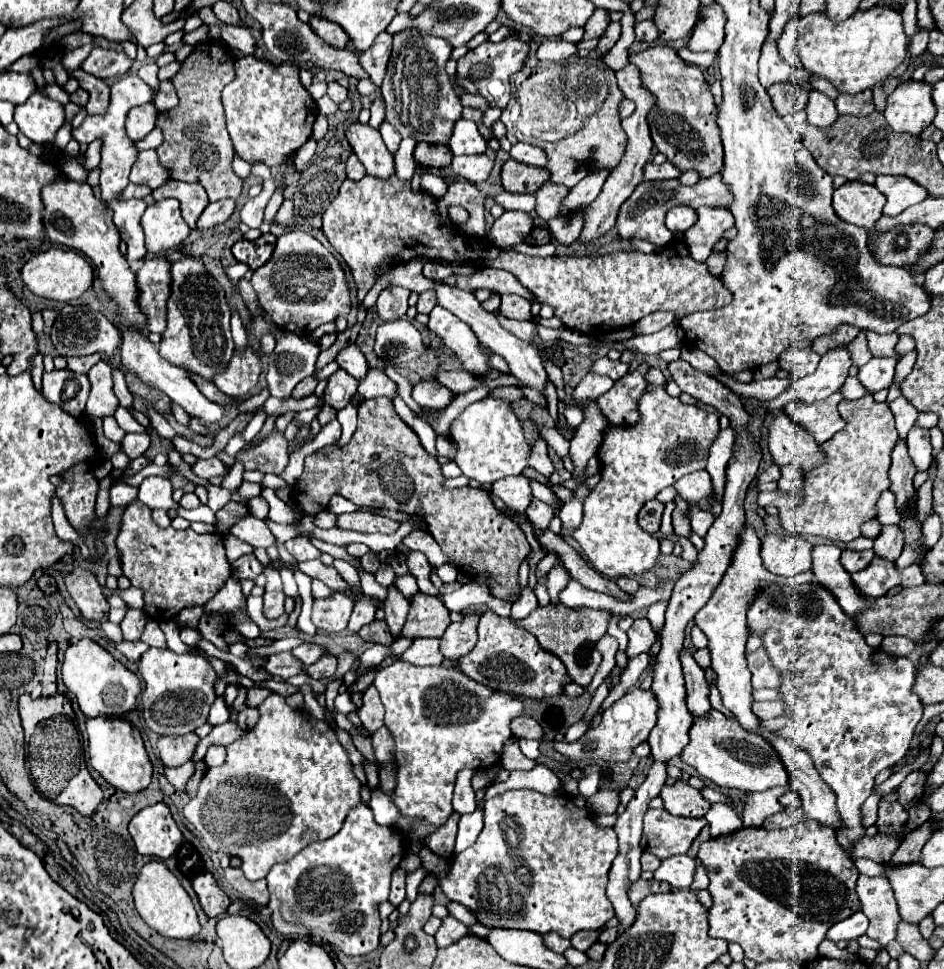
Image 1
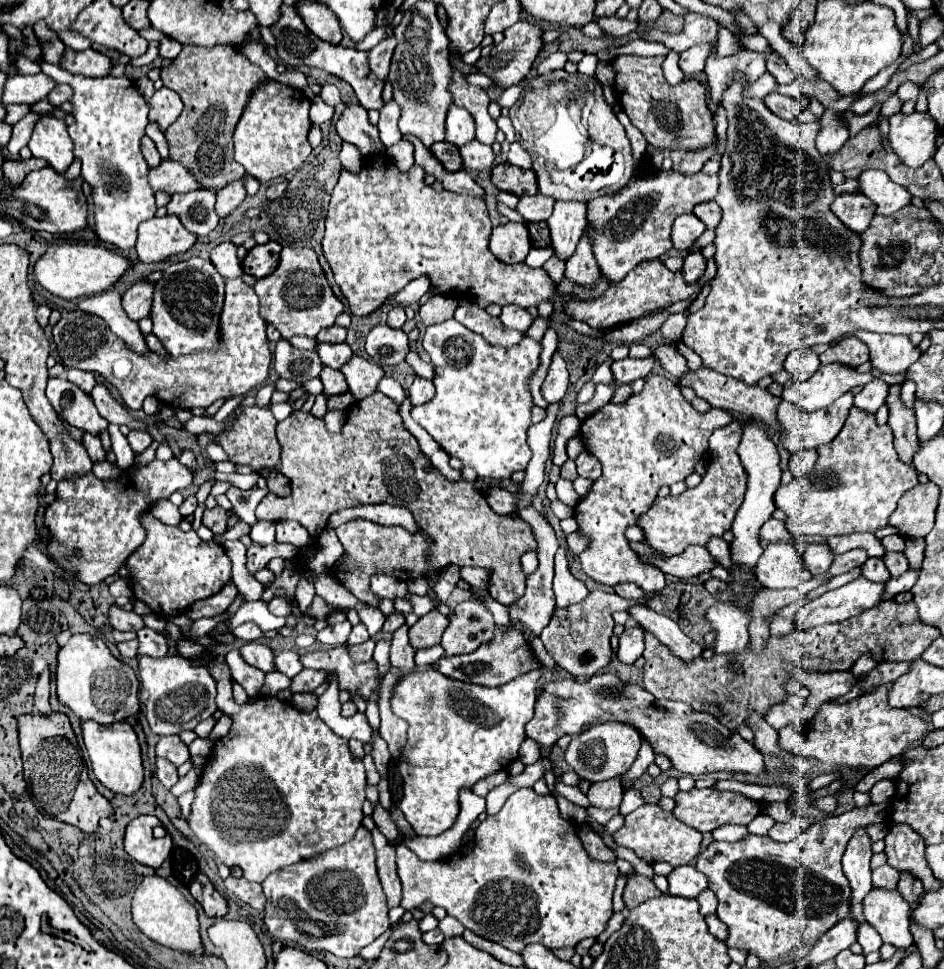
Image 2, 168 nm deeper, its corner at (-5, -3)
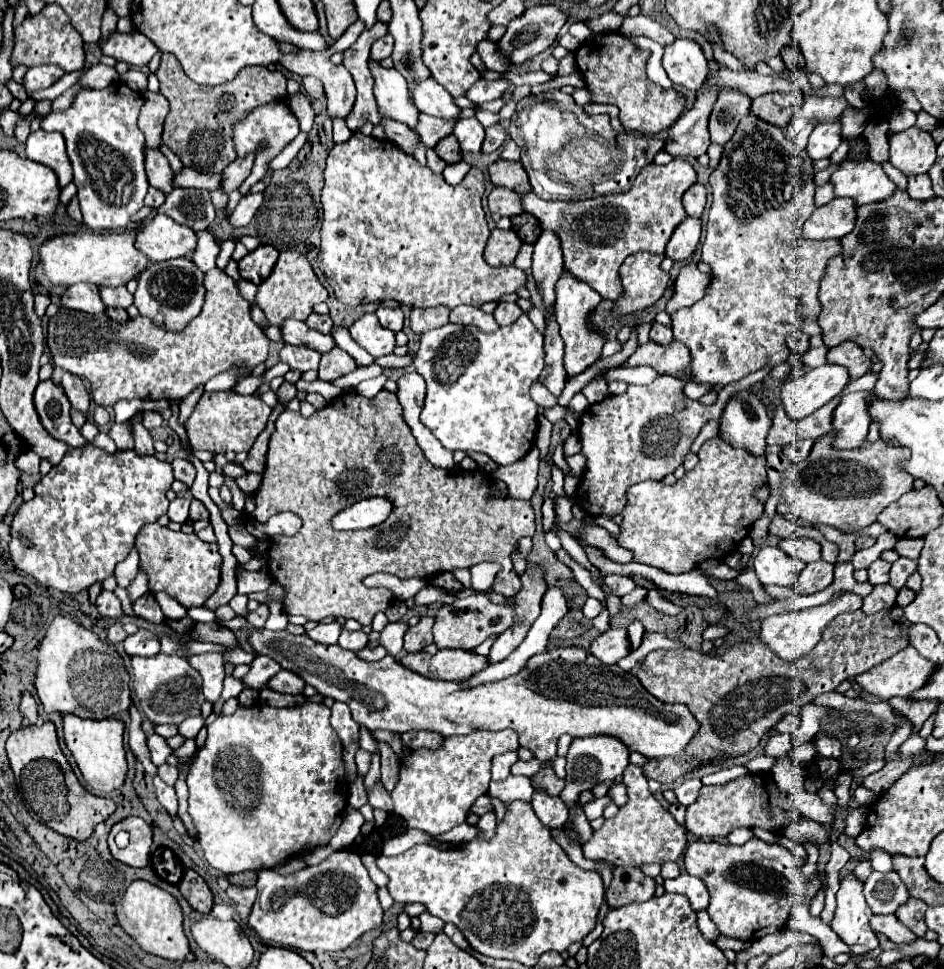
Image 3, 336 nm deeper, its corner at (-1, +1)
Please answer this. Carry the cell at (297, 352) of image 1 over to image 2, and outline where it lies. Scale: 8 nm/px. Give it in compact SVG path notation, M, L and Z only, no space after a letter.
M281 338L277 342L273 366L275 366L275 372L279 374L279 378L297 380L297 382L317 378L323 368L317 352L297 350L285 338Z

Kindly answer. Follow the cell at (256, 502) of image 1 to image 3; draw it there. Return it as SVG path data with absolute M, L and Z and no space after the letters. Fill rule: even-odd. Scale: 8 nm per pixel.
M381 390L375 398L343 392L309 418L289 410L279 414L275 432L269 440L263 482L255 492L257 508L253 516L259 522L267 522L267 518L273 514L289 510L303 520L301 530L293 538L277 536L271 540L269 574L273 580L287 588L287 614L301 614L315 622L343 616L367 626L371 624L373 616L387 610L393 600L393 594L385 588L363 586L363 578L373 572L389 572L395 576L427 580L437 572L469 568L485 560L499 562L501 566L511 564L511 554L517 548L521 536L533 538L535 534L535 514L531 502L515 500L509 496L489 498L487 502L487 492L489 478L483 472L449 472L433 466L423 456L411 434L411 428L403 420L401 404L393 392ZM367 496L387 496L387 500L397 506L397 534L373 534L367 542L365 536L331 534L331 516Z

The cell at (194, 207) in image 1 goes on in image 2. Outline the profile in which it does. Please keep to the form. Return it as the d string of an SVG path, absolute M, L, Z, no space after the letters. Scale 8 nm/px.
M205 188L187 194L173 194L167 204L167 212L175 214L181 224L197 236L207 236L219 224L219 216L215 212L215 192Z

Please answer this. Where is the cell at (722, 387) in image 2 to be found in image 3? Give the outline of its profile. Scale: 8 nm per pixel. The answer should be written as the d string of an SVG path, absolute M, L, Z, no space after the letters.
M673 340L669 348L659 348L659 344L647 342L645 346L639 346L635 354L631 354L621 366L629 368L629 366L643 366L643 364L655 368L659 374L667 374L681 380L683 384L693 382L693 376L687 372L691 366L691 354L685 348L685 344L677 340Z

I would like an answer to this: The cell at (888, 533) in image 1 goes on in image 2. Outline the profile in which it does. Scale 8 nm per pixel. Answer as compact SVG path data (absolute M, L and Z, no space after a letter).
M887 552L883 560L885 560L885 566L889 568L891 576L901 576L903 572L909 570L909 562L907 562L905 554L899 554L899 552Z

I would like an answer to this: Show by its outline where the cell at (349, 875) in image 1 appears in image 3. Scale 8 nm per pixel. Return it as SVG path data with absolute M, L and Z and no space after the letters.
M337 850L317 866L307 866L293 874L279 874L277 870L259 872L257 878L257 900L253 904L249 924L267 942L277 942L293 950L309 952L341 952L349 948L359 936L369 930L381 928L383 908L377 898L377 884L369 878L361 856L353 850Z

